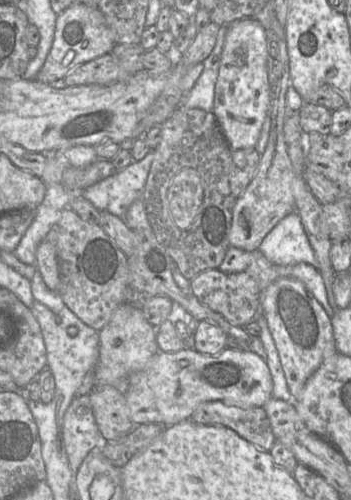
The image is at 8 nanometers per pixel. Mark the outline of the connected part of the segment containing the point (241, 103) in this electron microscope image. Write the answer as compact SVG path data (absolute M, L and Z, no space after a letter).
M254 17L232 22L225 35L215 86L213 113L232 150L255 148L264 120L270 115L267 34Z

